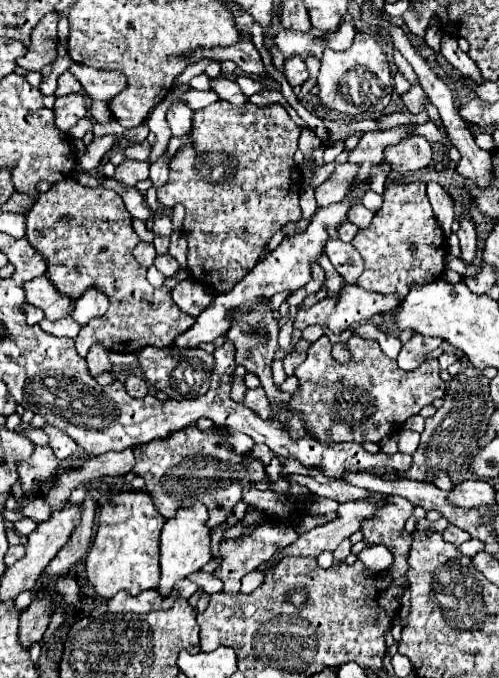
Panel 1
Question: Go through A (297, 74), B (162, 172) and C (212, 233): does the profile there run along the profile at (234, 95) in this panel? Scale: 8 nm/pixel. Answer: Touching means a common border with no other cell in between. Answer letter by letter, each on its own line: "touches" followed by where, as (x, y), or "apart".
A: apart
B: apart
C: touches (231, 102)

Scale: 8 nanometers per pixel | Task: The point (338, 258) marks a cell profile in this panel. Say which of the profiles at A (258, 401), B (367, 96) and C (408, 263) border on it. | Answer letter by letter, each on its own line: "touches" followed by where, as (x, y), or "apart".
A: apart
B: apart
C: touches (362, 261)

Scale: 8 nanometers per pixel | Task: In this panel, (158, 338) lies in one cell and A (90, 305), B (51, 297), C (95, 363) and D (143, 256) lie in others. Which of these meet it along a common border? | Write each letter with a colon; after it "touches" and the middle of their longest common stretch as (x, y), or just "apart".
A: touches (104, 311)
B: touches (57, 290)
C: touches (96, 343)
D: touches (136, 259)

